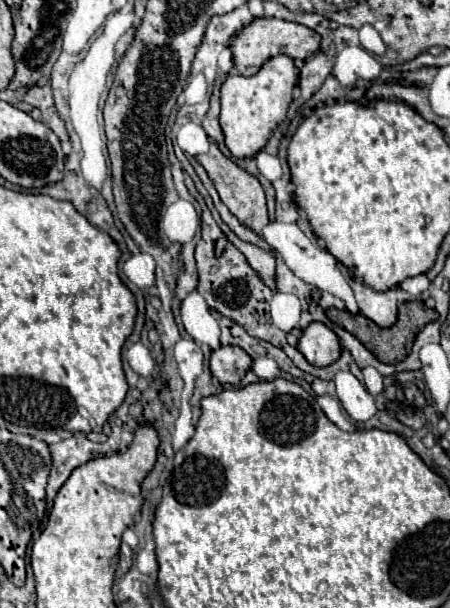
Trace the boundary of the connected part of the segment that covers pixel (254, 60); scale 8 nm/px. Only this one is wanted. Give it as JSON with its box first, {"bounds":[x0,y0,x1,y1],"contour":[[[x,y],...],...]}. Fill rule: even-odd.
{"bounds":[230,18,320,76],"contour":[[[256,18],[252,20],[232,42],[230,50],[232,50],[232,58],[234,58],[234,68],[242,74],[242,76],[254,76],[260,66],[276,56],[276,54],[284,54],[290,58],[298,58],[298,60],[306,60],[308,56],[312,56],[316,50],[320,48],[320,36],[296,22],[286,22],[286,20],[278,20],[278,18]]]}

